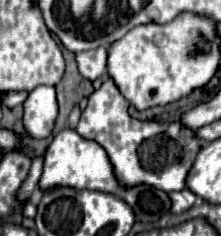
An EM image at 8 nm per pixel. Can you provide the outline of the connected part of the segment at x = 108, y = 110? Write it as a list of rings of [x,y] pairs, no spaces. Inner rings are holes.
[[[106,77],[100,89],[96,89],[88,97],[88,105],[84,107],[80,115],[80,123],[76,131],[82,137],[100,143],[106,149],[112,161],[114,173],[122,185],[130,187],[130,185],[144,183],[144,185],[162,189],[166,193],[184,189],[188,171],[192,169],[192,163],[198,151],[202,149],[196,131],[192,131],[190,127],[184,127],[180,119],[170,123],[160,123],[154,119],[146,119],[146,121],[134,119],[128,113],[128,107],[130,103],[124,99],[114,79]]]

